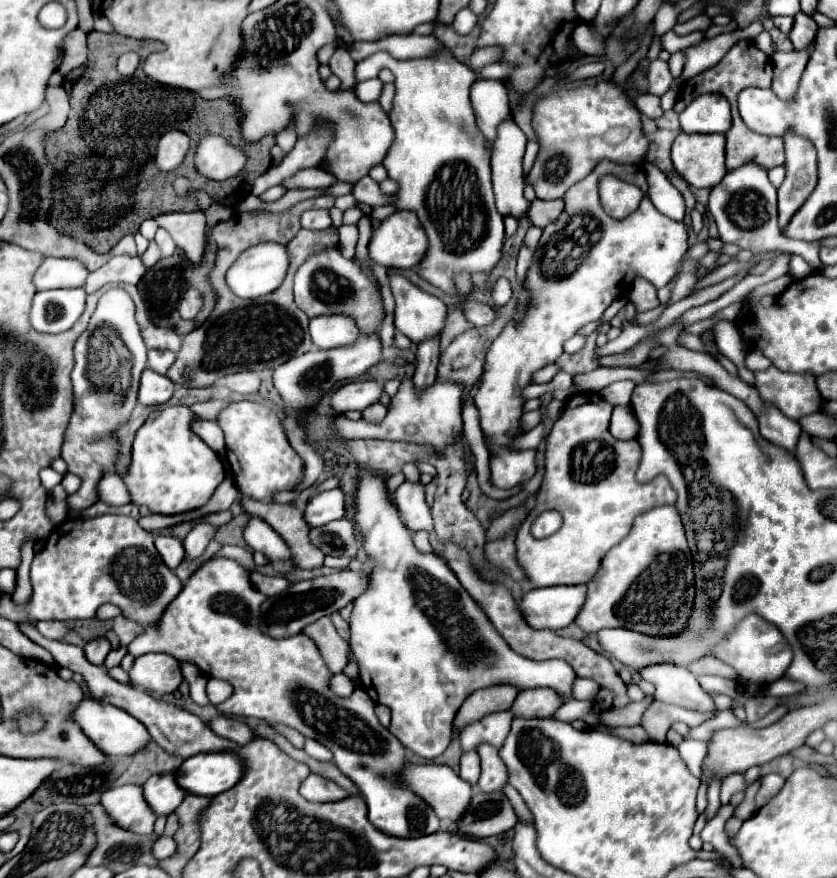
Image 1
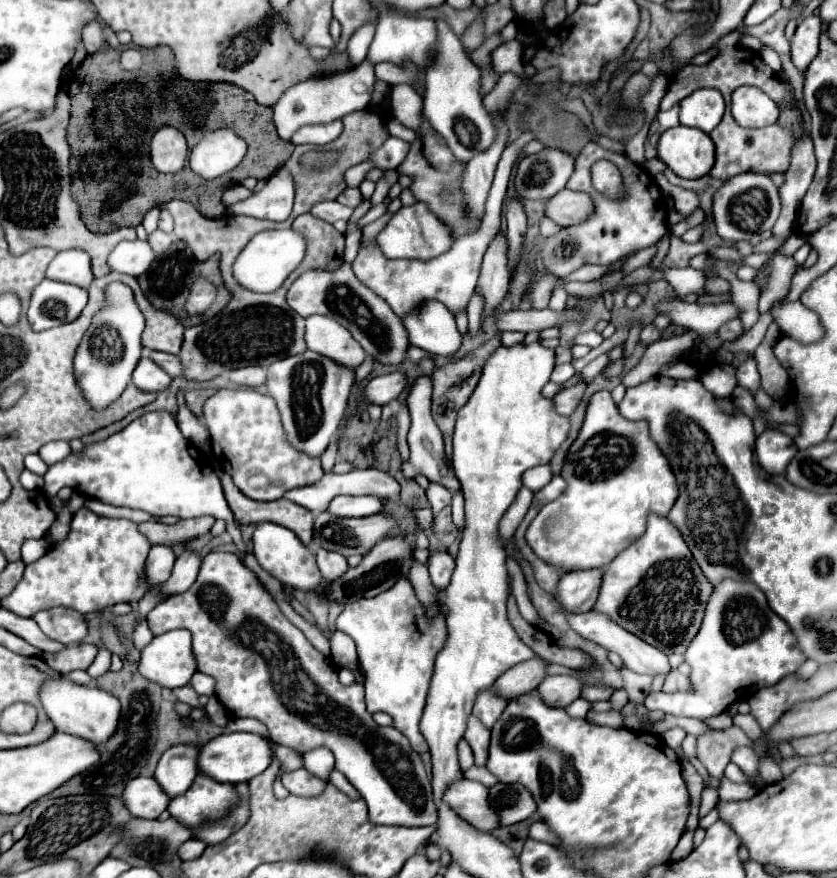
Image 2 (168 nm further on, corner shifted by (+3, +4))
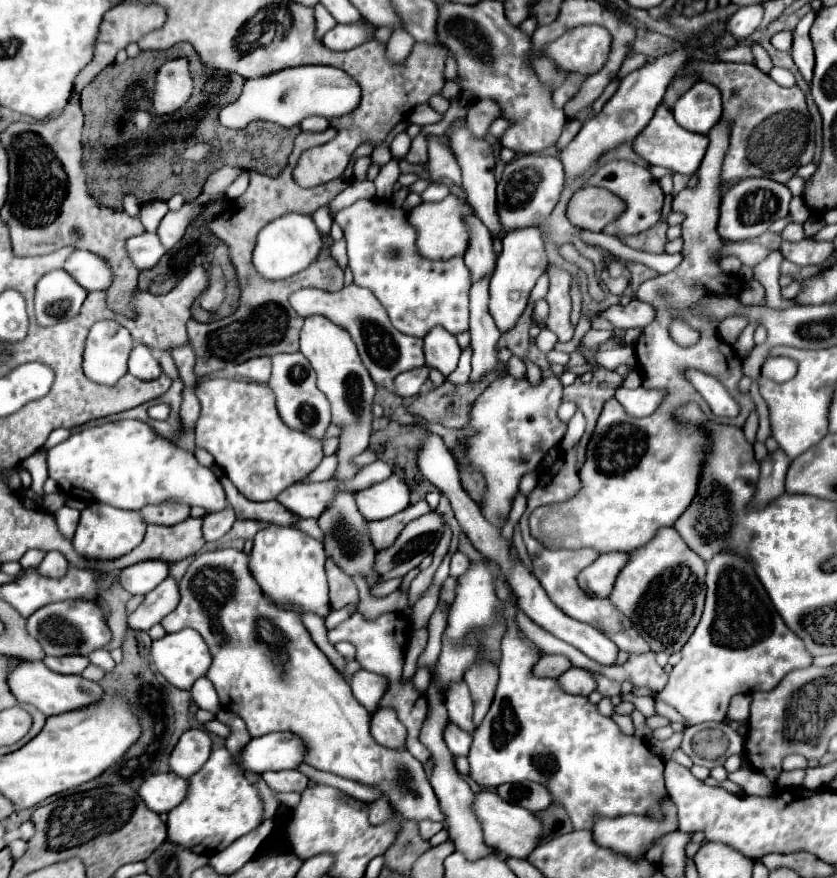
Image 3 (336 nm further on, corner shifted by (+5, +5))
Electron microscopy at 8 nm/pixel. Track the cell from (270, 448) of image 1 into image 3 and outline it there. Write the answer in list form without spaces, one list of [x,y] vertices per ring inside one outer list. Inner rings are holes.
[[[200,378],[196,396],[202,406],[196,424],[196,446],[210,452],[232,484],[254,502],[274,500],[284,488],[308,476],[324,458],[322,440],[288,428],[266,384],[226,378]]]

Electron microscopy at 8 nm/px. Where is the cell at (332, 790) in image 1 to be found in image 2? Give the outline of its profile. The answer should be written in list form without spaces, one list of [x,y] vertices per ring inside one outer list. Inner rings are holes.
[[[304,767],[302,769],[296,769],[296,771],[290,771],[290,773],[284,773],[282,775],[282,785],[292,793],[292,795],[298,795],[298,797],[318,797],[324,789],[326,789],[326,781],[316,777],[316,775],[310,775]]]

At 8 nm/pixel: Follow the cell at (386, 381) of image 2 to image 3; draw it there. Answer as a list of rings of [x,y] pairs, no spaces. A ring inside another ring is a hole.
[[[422,366],[422,368],[414,368],[414,370],[398,374],[398,378],[394,380],[394,392],[402,398],[416,396],[420,392],[422,384],[428,380],[428,372],[430,372],[430,368]]]

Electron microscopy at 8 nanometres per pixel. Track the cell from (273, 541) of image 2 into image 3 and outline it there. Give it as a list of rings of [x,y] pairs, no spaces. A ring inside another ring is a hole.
[[[268,526],[254,536],[254,548],[250,554],[250,572],[254,580],[278,606],[290,606],[298,614],[312,612],[320,618],[330,614],[324,562],[326,554],[322,550],[322,542],[296,528]]]

